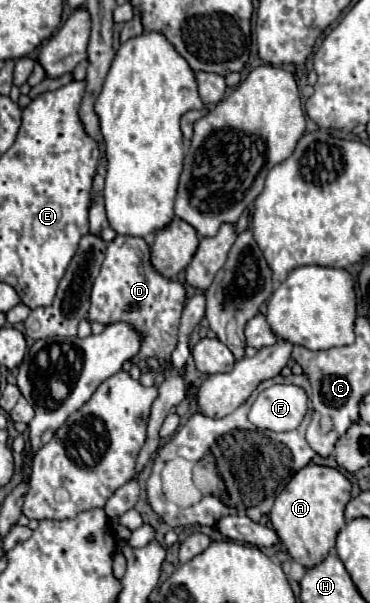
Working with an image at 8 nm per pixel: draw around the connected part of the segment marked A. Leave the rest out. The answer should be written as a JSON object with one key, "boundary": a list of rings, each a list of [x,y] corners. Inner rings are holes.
{"boundary":[[[308,463],[276,497],[270,521],[288,553],[302,561],[304,567],[320,563],[334,547],[336,535],[344,521],[344,507],[350,501],[350,481],[338,469]]]}

